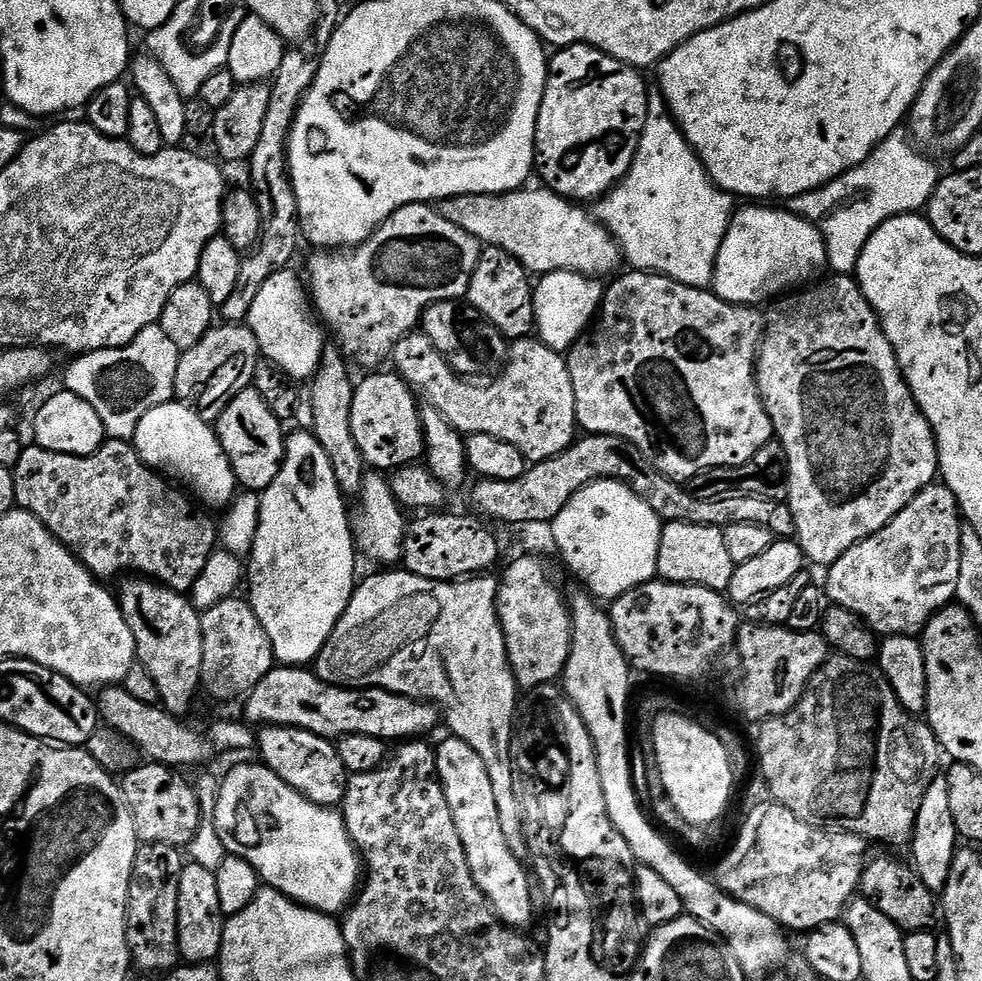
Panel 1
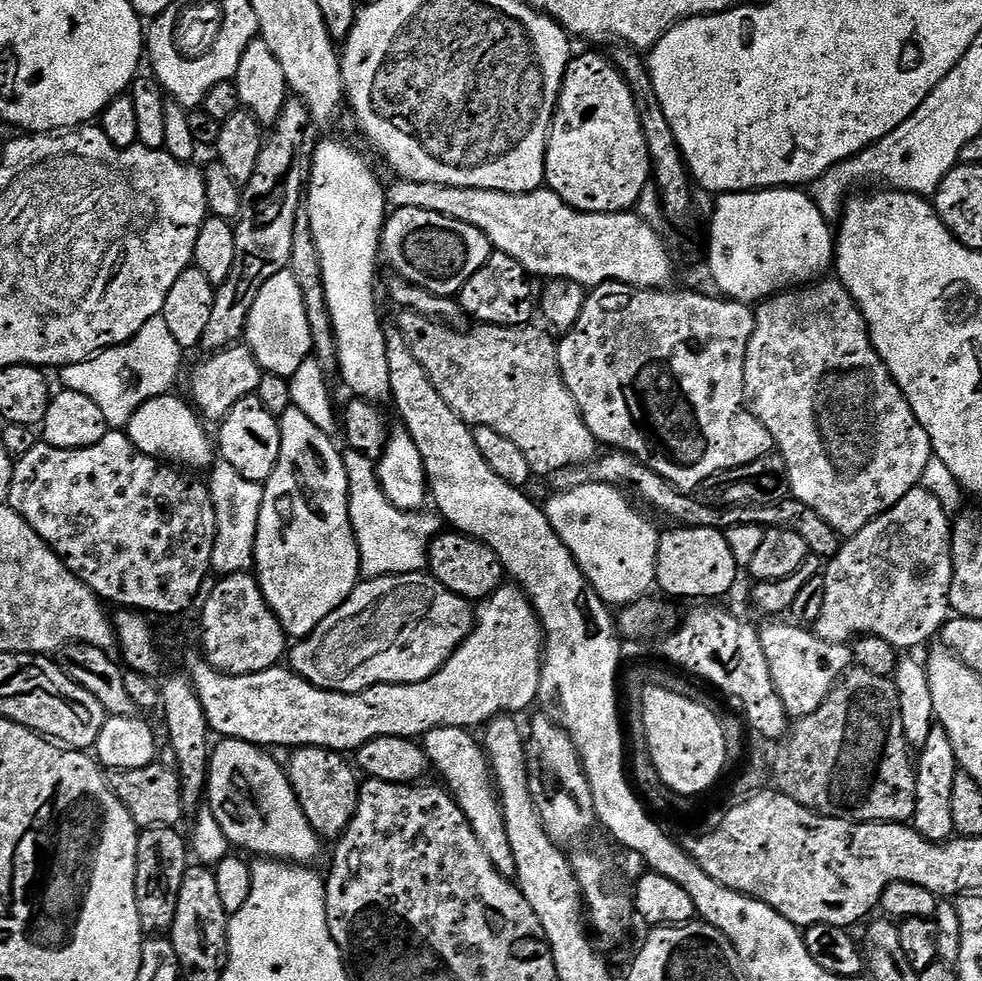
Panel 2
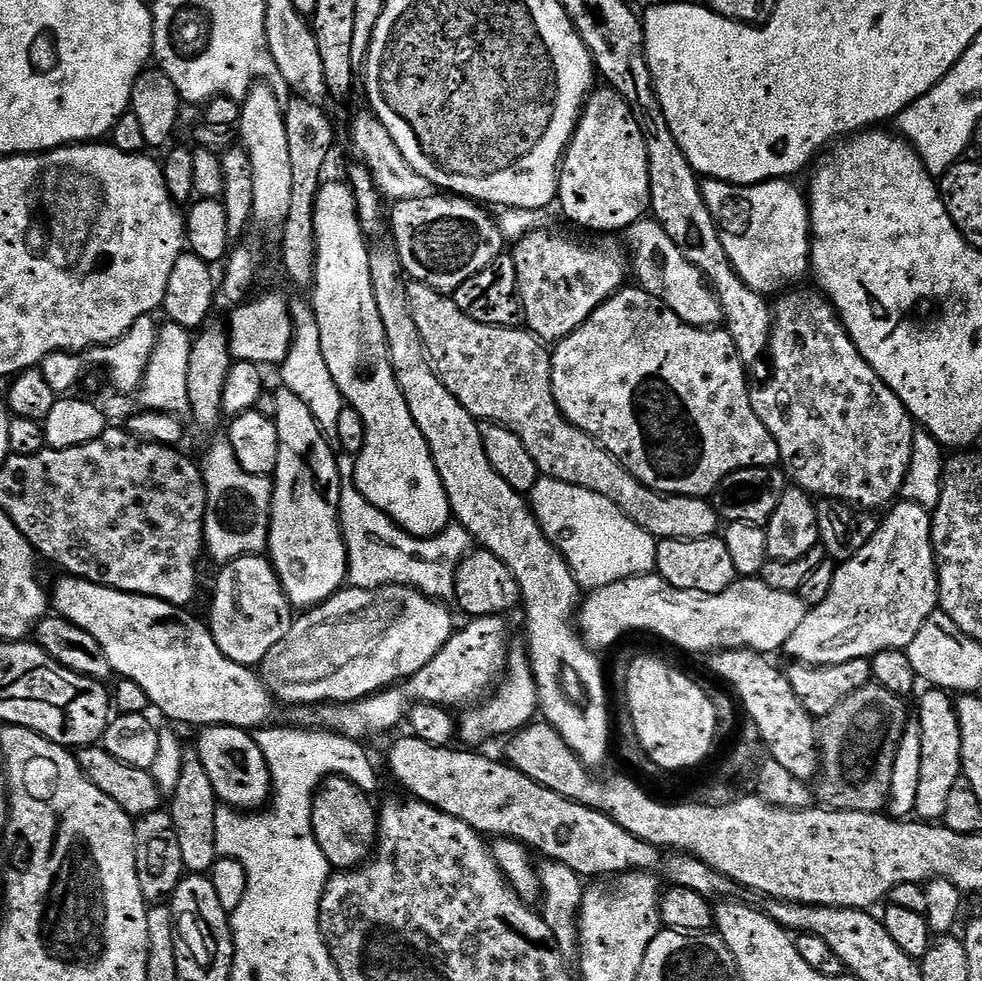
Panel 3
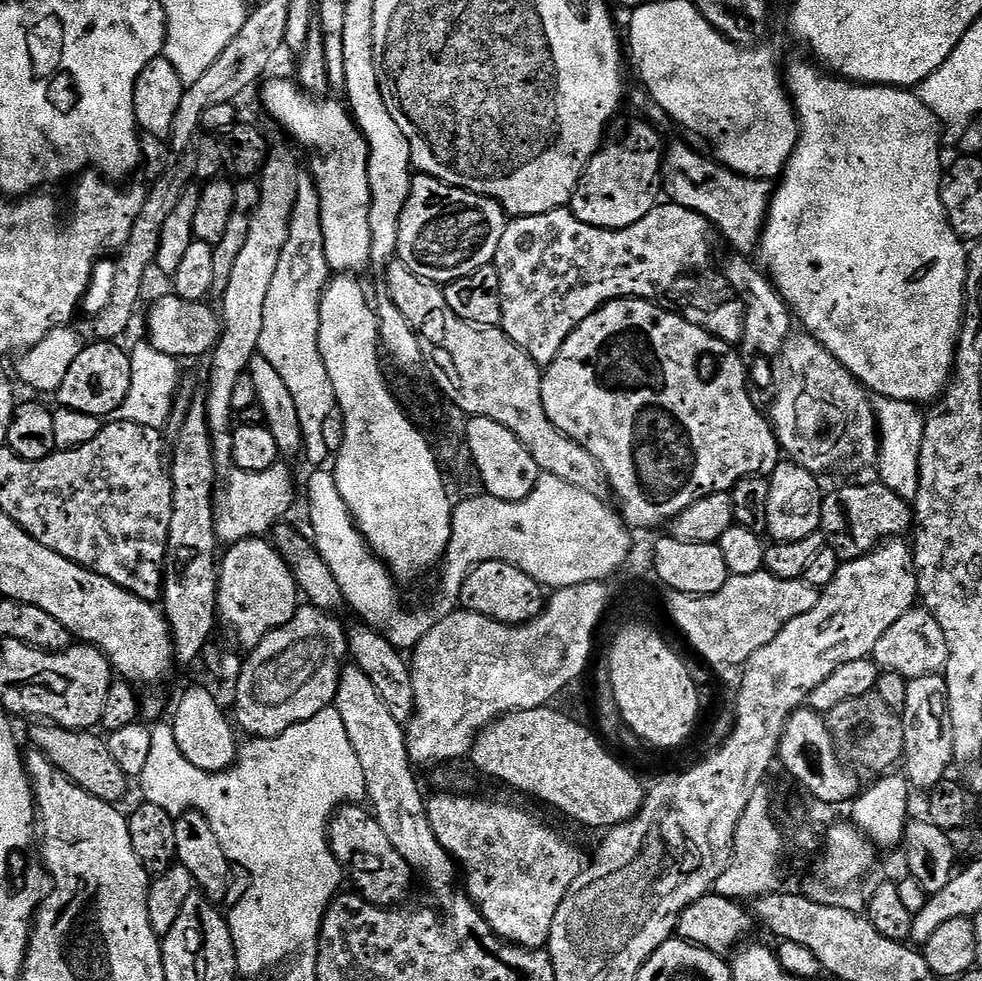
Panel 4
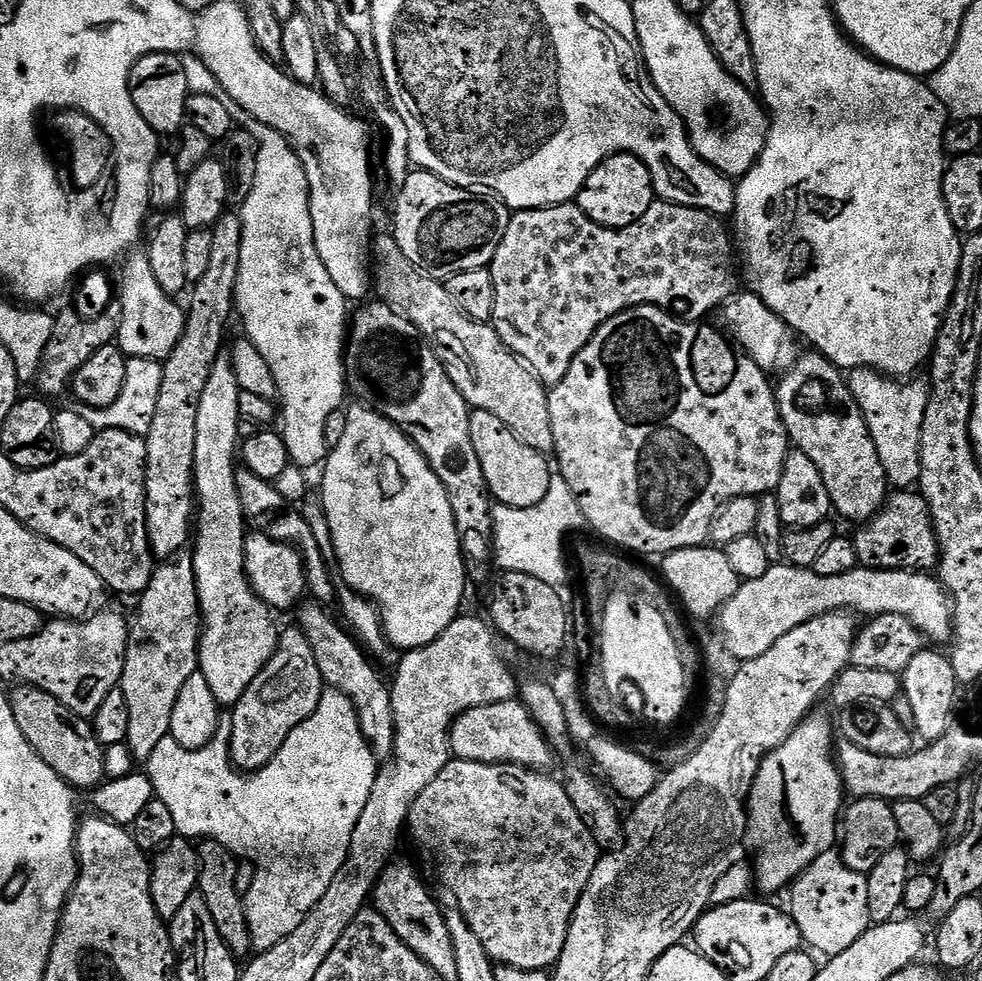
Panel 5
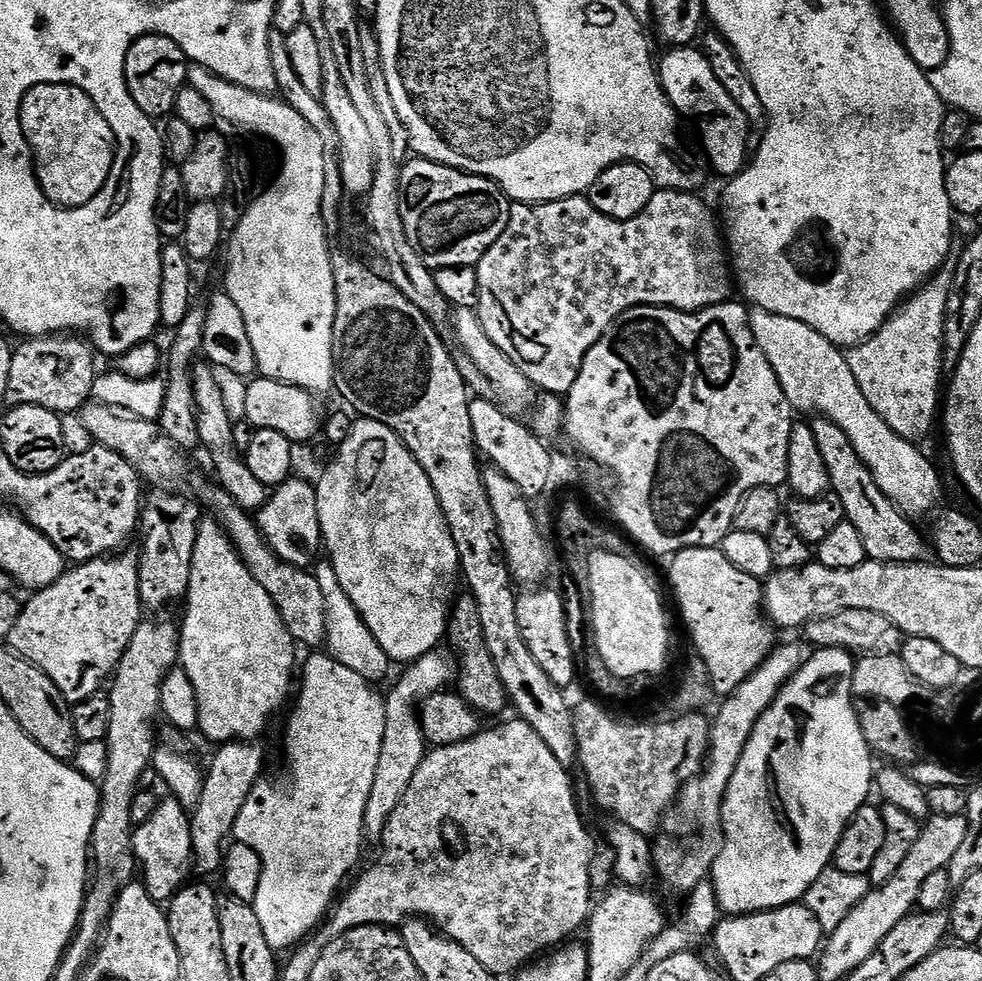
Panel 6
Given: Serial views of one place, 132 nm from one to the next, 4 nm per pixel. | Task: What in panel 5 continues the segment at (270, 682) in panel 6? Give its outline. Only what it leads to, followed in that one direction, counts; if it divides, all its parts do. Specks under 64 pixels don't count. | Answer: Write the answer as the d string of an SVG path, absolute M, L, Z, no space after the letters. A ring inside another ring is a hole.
M221 354L214 362L214 370L210 370L210 379L206 381L206 386L202 389L202 399L198 402L198 435L194 442L194 474L196 475L196 498L198 501L198 519L194 524L194 547L191 549L192 565L196 570L196 585L198 586L198 598L200 599L200 618L202 621L202 631L200 633L200 666L199 671L210 682L210 690L214 693L214 698L221 706L234 706L242 698L246 686L258 678L258 674L270 662L270 658L276 652L276 644L280 640L281 629L276 628L276 620L273 609L263 604L252 584L248 581L248 575L244 569L244 538L246 535L246 521L242 514L242 502L238 498L238 482L236 481L236 470L238 467L238 445L241 443L240 421L240 383L235 374L235 366L227 355Z

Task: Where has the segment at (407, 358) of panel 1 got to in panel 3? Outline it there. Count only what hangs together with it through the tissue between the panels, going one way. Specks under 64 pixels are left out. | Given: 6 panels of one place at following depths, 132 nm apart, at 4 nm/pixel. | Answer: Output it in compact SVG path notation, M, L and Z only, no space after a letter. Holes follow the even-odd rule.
M415 282L408 284L408 301L410 302L410 314L414 318L414 326L418 328L418 334L424 343L424 353L428 355L428 362L432 365L434 374L442 382L442 386L446 386L446 390L450 390L450 394L454 394L454 398L458 398L458 402L462 402L464 409L475 416L477 421L487 422L490 424L500 424L503 428L509 428L514 435L520 439L522 446L526 446L526 450L530 450L530 458L534 458L537 469L545 477L561 480L562 482L570 482L574 486L582 486L586 490L594 490L594 494L602 494L602 498L610 498L610 502L614 502L614 506L618 506L618 510L622 510L633 520L638 526L642 526L642 530L646 530L646 534L656 537L657 541L661 540L705 540L711 536L716 536L721 531L722 521L720 515L714 510L711 499L703 496L666 496L663 492L655 492L650 490L644 484L638 482L631 476L619 460L608 453L604 448L600 447L591 436L587 436L582 430L578 430L573 424L567 420L558 410L558 406L554 402L554 394L552 393L552 357L549 349L545 347L541 341L537 340L531 332L521 330L519 327L499 328L498 326L486 326L474 322L470 318L466 318L466 314L462 314L462 310L458 310L455 299L451 295L443 292L437 292L435 288L418 284Z

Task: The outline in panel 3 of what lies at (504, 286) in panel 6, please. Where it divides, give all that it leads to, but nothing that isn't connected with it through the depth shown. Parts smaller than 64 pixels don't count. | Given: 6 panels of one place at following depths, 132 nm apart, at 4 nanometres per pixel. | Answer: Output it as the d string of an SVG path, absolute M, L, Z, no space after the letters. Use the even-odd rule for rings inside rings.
M537 230L515 241L510 255L518 276L520 310L527 331L541 342L565 340L578 326L625 287L626 264L612 248L587 248L564 236Z

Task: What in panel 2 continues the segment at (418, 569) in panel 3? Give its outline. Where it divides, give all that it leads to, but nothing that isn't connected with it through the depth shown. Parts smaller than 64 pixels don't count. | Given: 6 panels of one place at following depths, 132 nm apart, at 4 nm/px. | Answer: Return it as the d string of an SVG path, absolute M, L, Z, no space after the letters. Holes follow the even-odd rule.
M379 486L349 487L348 517L356 535L361 577L401 576L411 572L424 572L429 567L428 550L446 524L443 516L429 512L403 512L388 501Z

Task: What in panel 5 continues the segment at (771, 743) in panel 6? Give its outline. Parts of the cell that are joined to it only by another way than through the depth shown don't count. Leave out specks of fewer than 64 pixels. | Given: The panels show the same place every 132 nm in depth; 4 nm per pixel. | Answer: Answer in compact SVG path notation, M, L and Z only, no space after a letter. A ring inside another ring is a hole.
M809 714L805 716L802 723L794 729L786 738L786 742L782 742L780 746L770 752L766 759L760 764L758 774L754 778L752 788L748 792L748 831L750 833L750 844L756 847L756 852L760 857L754 863L754 884L758 889L761 888L764 892L780 892L789 887L796 880L797 877L803 875L809 866L820 855L829 848L833 847L838 840L838 821L842 816L842 809L846 804L846 789L844 786L844 779L840 777L840 769L837 761L834 759L834 754L830 752L832 746L832 728L834 732L834 724L827 720L824 716L816 716L817 714Z

